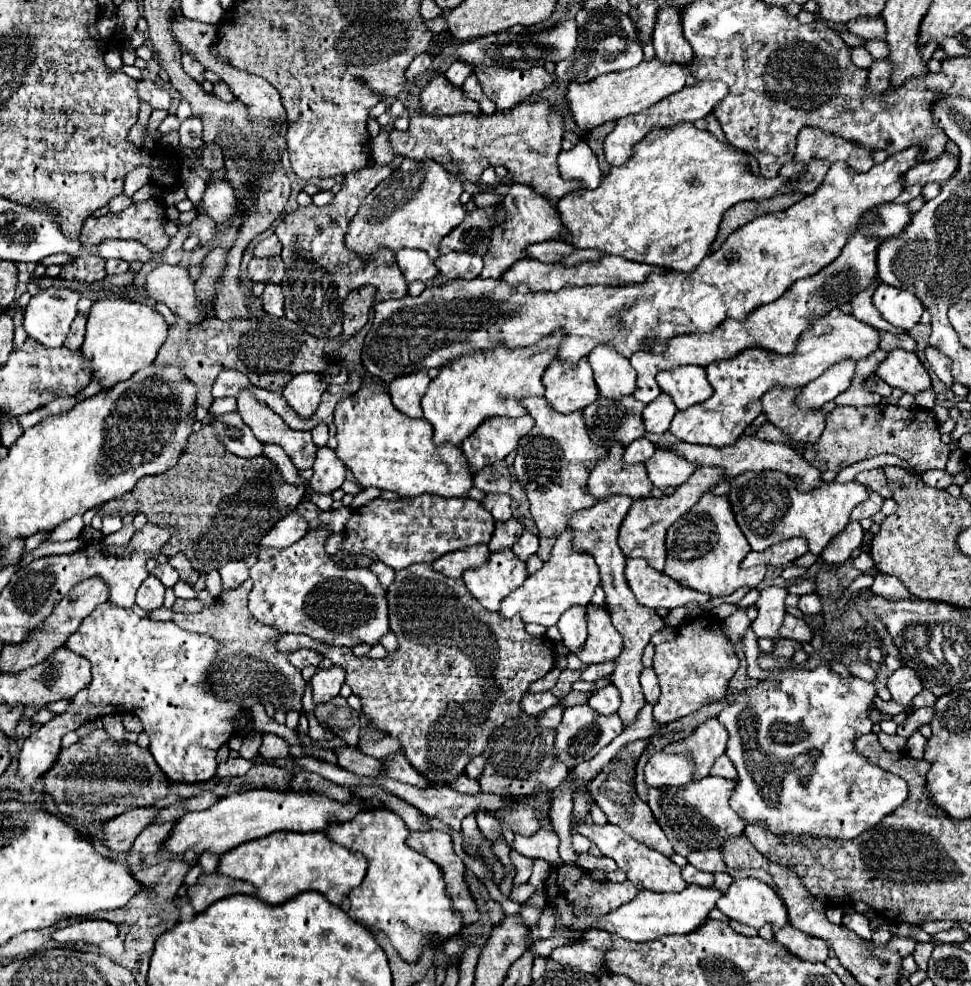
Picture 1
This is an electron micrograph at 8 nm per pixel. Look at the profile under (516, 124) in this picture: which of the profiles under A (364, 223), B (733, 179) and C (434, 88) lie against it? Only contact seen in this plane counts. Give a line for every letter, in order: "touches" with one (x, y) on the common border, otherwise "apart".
A: touches (434, 160)
B: touches (569, 194)
C: touches (451, 114)

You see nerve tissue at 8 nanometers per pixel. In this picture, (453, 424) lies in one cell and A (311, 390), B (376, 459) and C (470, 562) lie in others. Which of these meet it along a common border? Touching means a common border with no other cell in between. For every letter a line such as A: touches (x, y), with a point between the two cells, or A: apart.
A: apart
B: touches (430, 422)
C: apart

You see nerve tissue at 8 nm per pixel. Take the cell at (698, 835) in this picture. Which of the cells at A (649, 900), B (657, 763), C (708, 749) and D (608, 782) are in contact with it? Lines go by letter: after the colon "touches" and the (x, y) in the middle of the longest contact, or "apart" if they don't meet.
A: apart
B: touches (672, 785)
C: touches (701, 778)
D: touches (661, 827)

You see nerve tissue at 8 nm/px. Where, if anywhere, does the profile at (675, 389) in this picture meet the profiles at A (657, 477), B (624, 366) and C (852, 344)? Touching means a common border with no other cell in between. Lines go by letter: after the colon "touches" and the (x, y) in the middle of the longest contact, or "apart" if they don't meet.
A: apart
B: apart
C: touches (703, 400)

